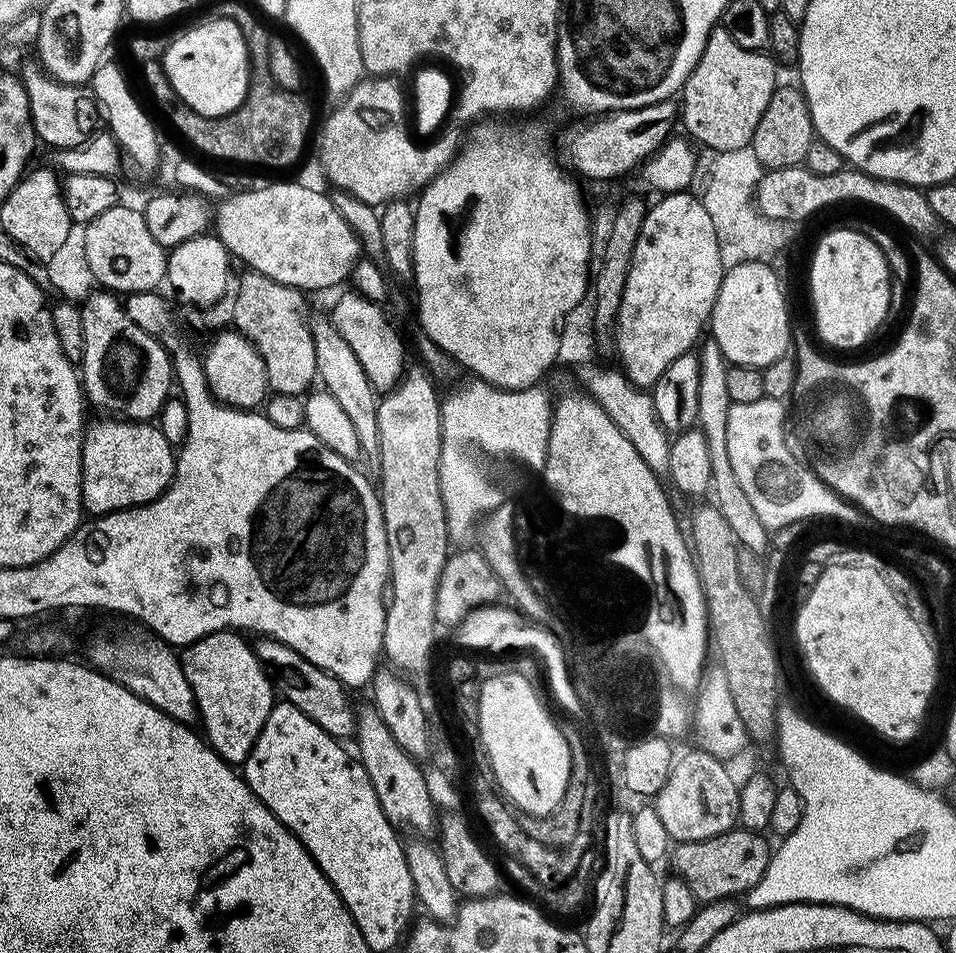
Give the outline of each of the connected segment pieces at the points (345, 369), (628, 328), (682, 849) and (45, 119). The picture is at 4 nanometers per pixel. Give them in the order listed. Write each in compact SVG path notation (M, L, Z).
M313 315L311 321L314 358L318 358L316 375L319 383L323 391L330 393L337 400L338 406L342 406L344 413L350 417L350 422L354 425L354 434L358 434L363 459L379 461L378 393L366 378L366 370L362 370L362 362L358 362L354 350L350 350L346 338L342 338L342 334L333 326L331 319L327 315Z
M685 190L661 195L659 199L656 205L653 203L649 207L642 222L614 329L619 367L629 382L645 390L651 389L658 382L658 378L666 373L666 368L676 358L697 347L701 339L700 331L703 328L705 331L706 325L711 321L714 302L718 298L718 290L725 274L717 235L714 234L713 223L710 222L699 196Z
M736 826L731 831L706 838L705 841L677 843L670 852L671 871L681 876L686 886L690 886L697 901L743 897L754 886L758 886L758 878L766 874L766 866L770 862L773 849L770 844L768 848L764 838L761 833Z
M29 56L18 69L21 84L27 92L28 105L31 110L32 125L36 137L46 143L51 149L68 149L82 145L84 133L82 130L95 129L100 118L99 105L96 103L91 89L83 85L64 84L51 80L44 73L35 57Z

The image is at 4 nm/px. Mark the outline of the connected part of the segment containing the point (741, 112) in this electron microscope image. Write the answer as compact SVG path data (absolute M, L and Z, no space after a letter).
M723 26L713 28L682 89L684 105L679 105L678 116L693 137L688 136L696 144L712 148L708 150L713 153L751 145L754 130L758 130L758 122L762 119L762 110L766 110L766 102L770 102L778 86L776 70L778 64L767 51L742 50Z

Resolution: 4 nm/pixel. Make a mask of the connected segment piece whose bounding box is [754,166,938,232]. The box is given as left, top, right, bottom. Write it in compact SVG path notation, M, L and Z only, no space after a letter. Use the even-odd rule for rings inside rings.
M805 166L774 168L763 173L754 195L754 204L760 214L799 222L806 221L807 216L812 216L831 204L844 204L847 200L869 204L870 207L893 216L902 227L913 228L916 232L928 232L938 224L934 210L930 210L927 195L921 189L914 188L911 184L883 180L851 166L844 166L838 173L812 172Z

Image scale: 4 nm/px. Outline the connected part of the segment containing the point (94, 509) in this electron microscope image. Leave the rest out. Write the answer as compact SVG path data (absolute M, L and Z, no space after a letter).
M96 418L84 430L82 446L82 498L85 513L93 517L107 516L110 512L121 512L124 508L139 508L157 500L168 489L176 469L174 445L166 442L162 430L152 422L137 422L119 418Z

